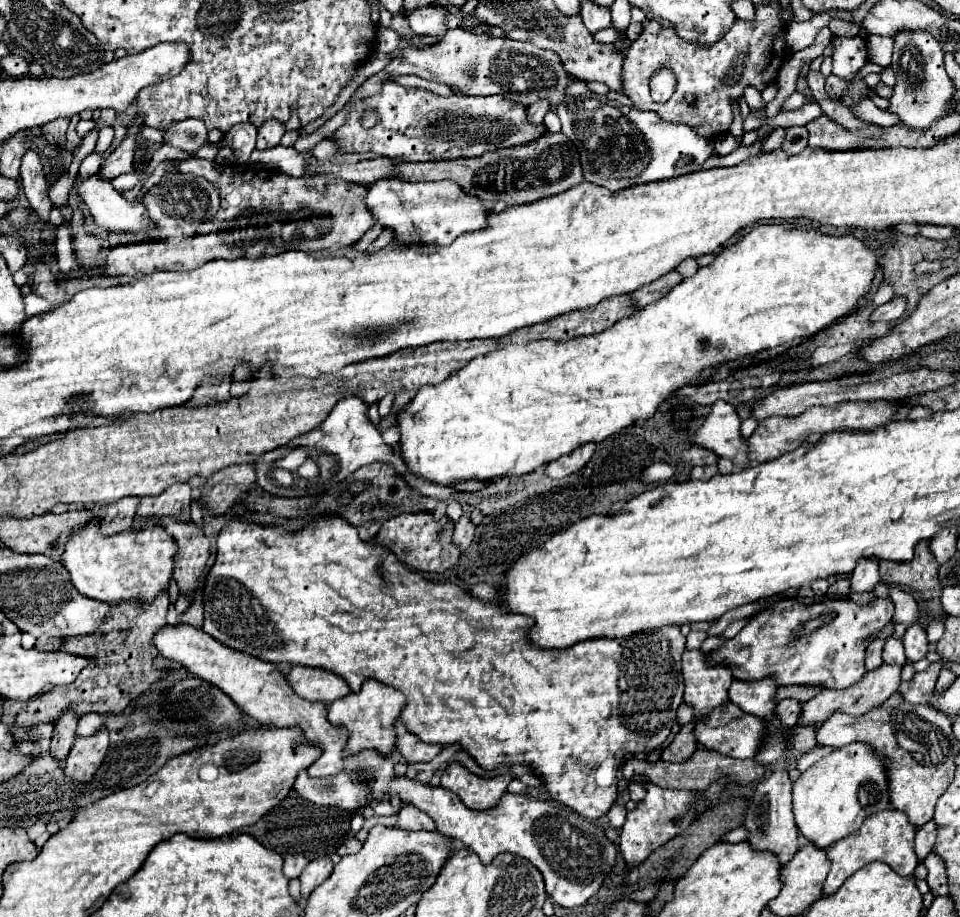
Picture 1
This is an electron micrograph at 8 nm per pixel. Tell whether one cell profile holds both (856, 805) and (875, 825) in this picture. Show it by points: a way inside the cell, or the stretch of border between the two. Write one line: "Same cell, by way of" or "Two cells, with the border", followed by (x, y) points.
Two cells, with the border (826, 850), (829, 850), (829, 847), (832, 847), (843, 837), (856, 833), (861, 828), (863, 821), (869, 818), (869, 815), (892, 808)

